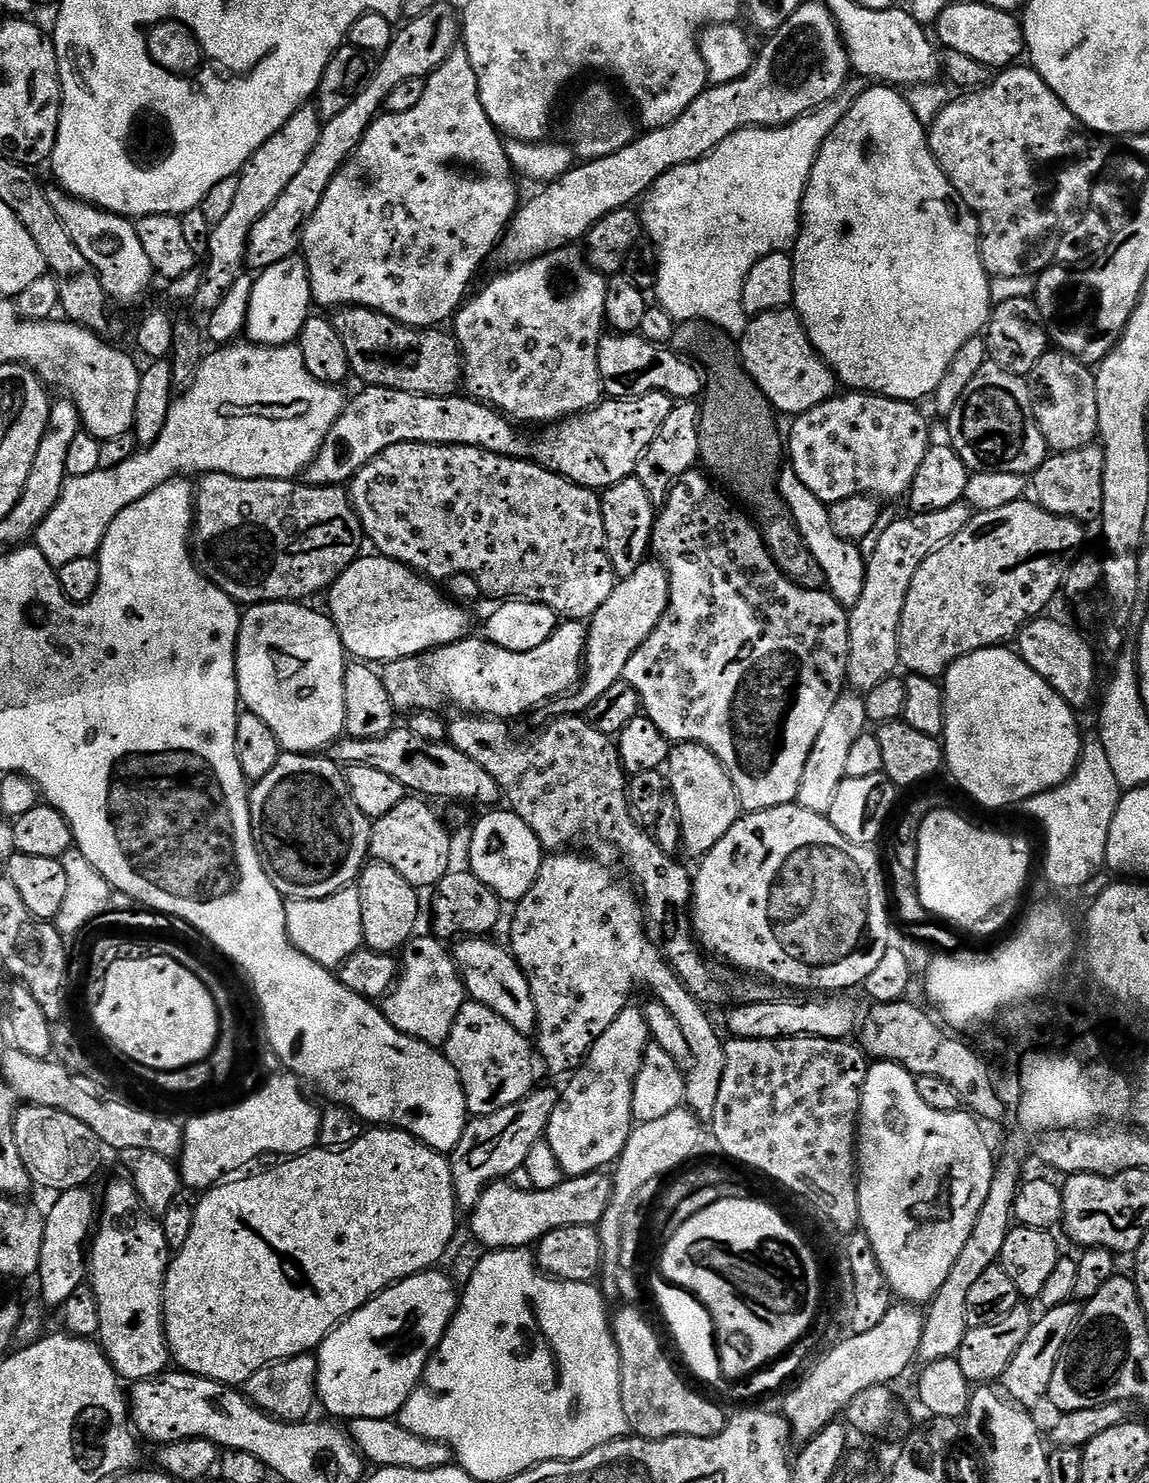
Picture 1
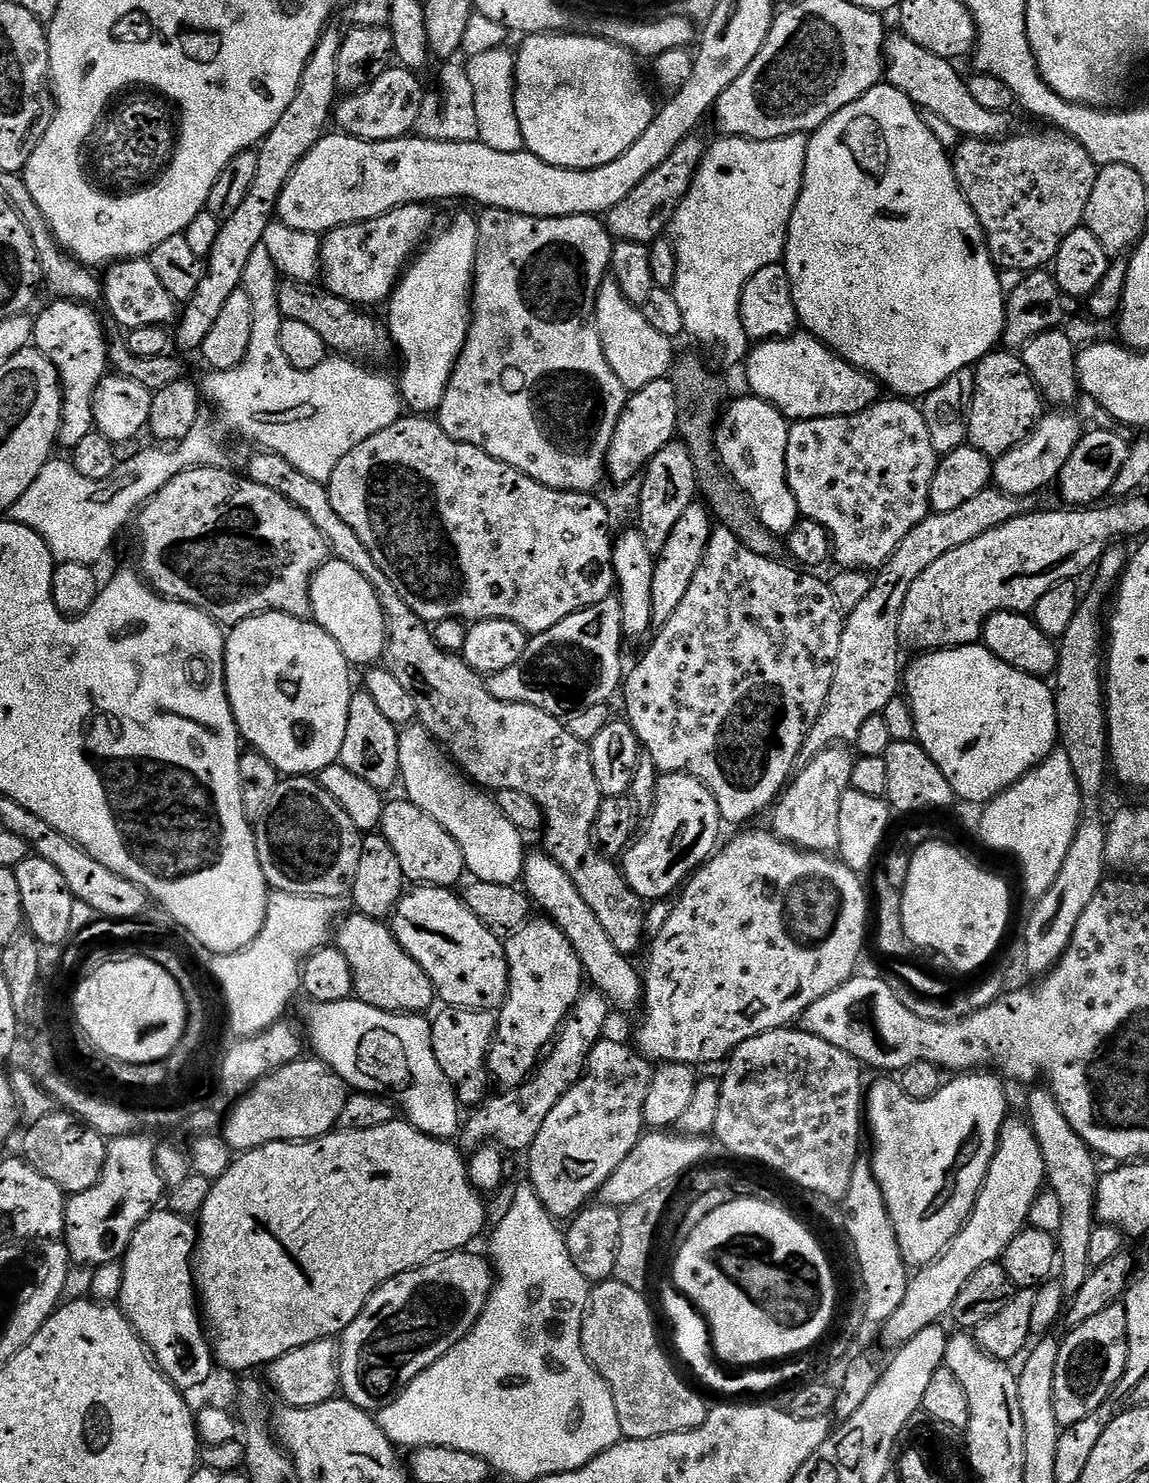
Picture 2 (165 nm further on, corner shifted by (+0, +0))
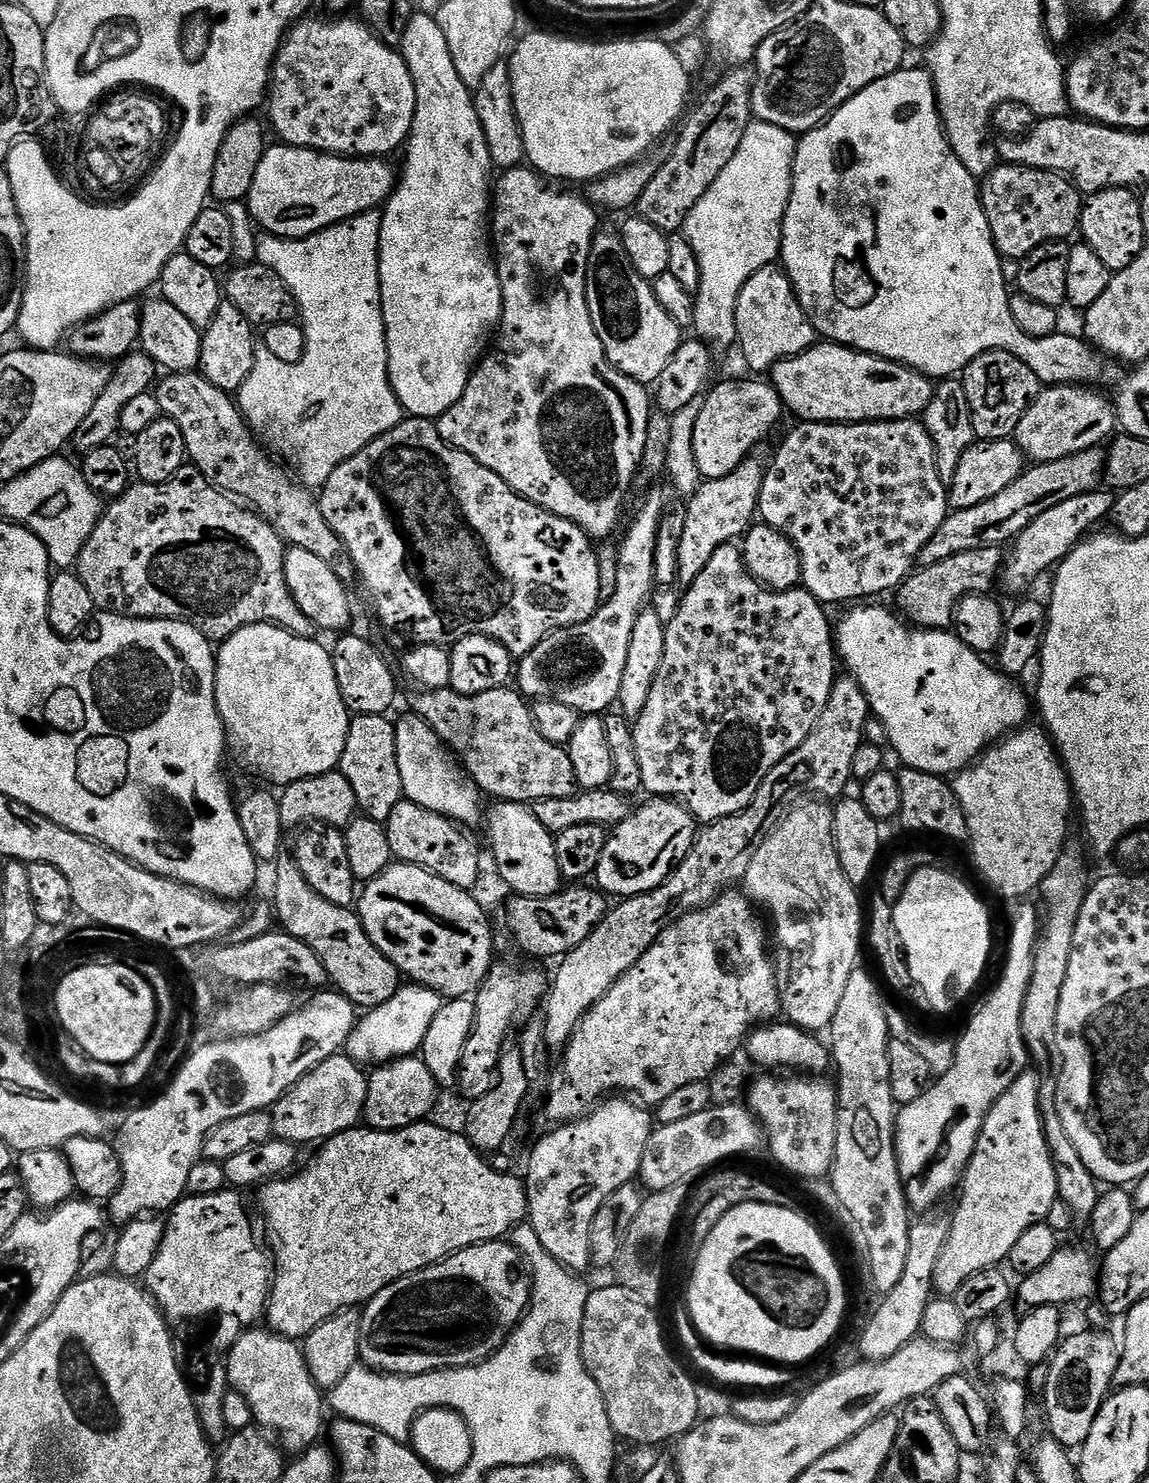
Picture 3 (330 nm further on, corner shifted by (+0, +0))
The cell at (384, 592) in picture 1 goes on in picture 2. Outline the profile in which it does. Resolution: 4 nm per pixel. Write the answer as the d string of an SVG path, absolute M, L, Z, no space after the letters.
M329 558L321 564L312 576L310 590L312 603L311 619L338 642L349 665L372 666L384 655L384 645L388 642L388 629L384 626L384 611L374 586L350 562Z

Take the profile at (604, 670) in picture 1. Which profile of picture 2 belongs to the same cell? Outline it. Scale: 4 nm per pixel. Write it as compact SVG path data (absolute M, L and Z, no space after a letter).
M694 502L678 518L674 530L670 530L670 538L666 546L662 546L660 555L656 557L654 566L654 586L652 587L652 622L659 626L667 622L670 614L678 610L678 602L686 598L686 590L690 590L690 582L694 582L694 574L706 554L708 539L712 536L714 517L703 503Z

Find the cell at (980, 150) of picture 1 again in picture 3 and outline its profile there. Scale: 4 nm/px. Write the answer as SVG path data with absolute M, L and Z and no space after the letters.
M1000 162L990 175L983 177L980 184L980 201L986 214L986 222L990 222L990 234L994 238L996 251L1009 260L1023 261L1034 250L1038 250L1038 246L1064 242L1069 239L1067 236L1077 235L1085 197L1076 185L1056 172Z

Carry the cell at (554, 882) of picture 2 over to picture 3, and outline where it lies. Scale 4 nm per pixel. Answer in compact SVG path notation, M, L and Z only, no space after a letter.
M513 800L493 803L486 812L488 844L492 847L492 860L500 880L517 896L555 896L562 888L558 870L558 854L554 854L556 838L546 830L528 804L515 804Z

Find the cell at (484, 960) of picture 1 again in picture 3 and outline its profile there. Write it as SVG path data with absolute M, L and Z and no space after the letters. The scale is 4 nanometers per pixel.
M393 862L381 876L363 885L358 896L358 915L370 942L409 981L433 988L445 998L468 998L482 986L494 963L492 928L483 906L472 895L471 891L454 886L416 864Z

